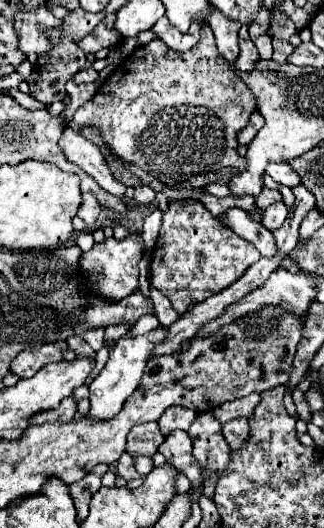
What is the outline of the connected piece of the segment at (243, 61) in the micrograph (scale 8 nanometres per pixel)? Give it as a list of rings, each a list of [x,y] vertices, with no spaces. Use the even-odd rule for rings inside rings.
[[[243,25],[241,31],[239,31],[239,57],[237,57],[237,61],[233,63],[233,69],[235,69],[235,71],[245,71],[245,73],[249,73],[249,71],[255,69],[257,61],[259,61],[259,53],[257,53],[253,41],[251,41],[249,35],[247,35],[247,27]]]

